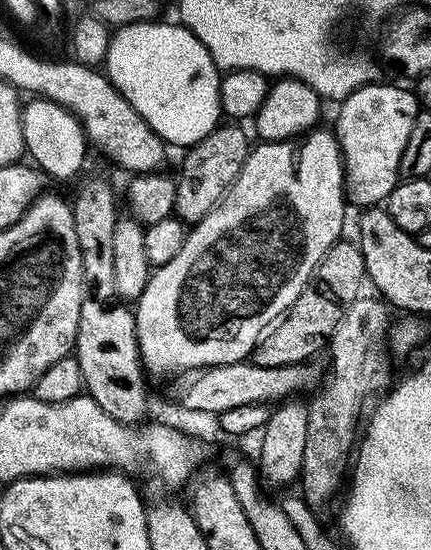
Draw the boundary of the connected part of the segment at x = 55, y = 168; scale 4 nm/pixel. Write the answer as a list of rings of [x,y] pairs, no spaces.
[[[47,98],[30,100],[30,103],[22,106],[22,144],[28,158],[30,154],[29,161],[51,179],[70,178],[73,174],[80,173],[82,165],[86,162],[88,139],[82,132],[82,125],[69,110],[65,110],[63,106],[57,106],[54,102],[49,102]]]

